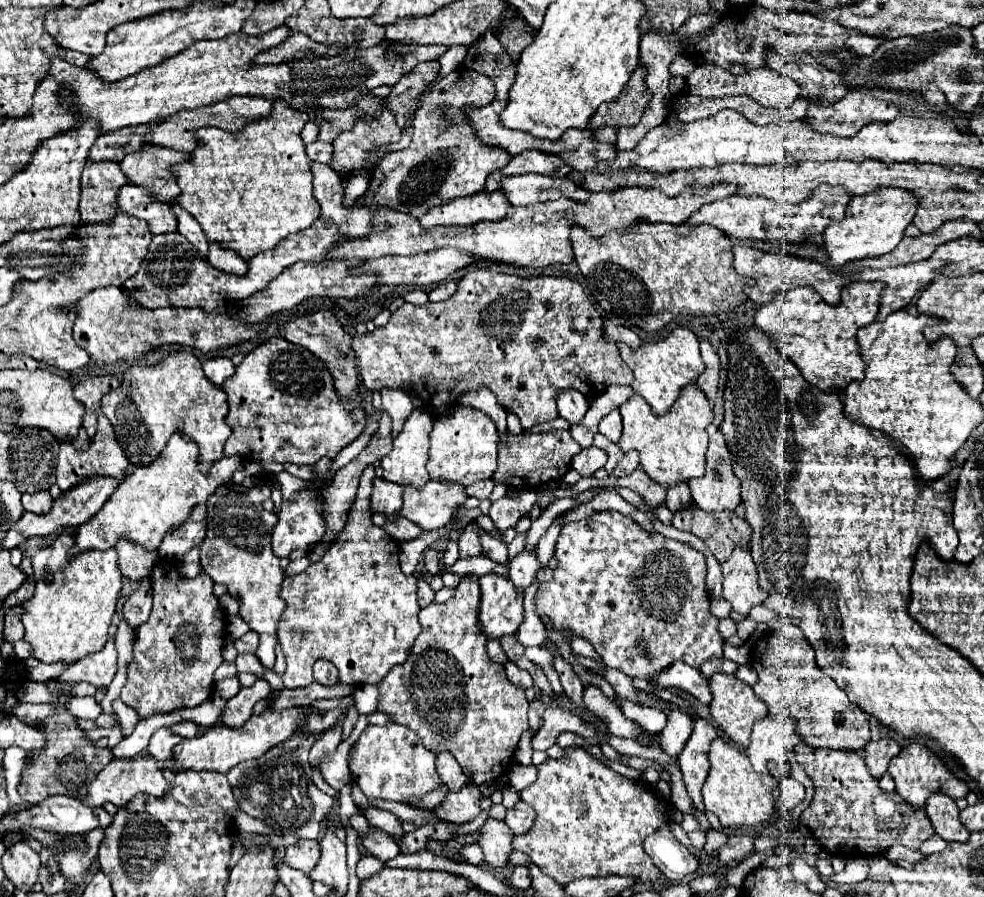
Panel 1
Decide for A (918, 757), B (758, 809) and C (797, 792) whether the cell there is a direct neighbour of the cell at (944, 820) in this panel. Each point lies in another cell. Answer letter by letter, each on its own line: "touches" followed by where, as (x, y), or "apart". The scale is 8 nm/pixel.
A: touches (942, 793)
B: apart
C: apart

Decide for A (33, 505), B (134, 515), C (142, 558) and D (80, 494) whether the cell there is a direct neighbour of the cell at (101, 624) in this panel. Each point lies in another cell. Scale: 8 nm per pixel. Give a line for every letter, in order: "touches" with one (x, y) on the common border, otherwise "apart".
A: apart
B: touches (84, 550)
C: touches (117, 561)
D: touches (60, 530)

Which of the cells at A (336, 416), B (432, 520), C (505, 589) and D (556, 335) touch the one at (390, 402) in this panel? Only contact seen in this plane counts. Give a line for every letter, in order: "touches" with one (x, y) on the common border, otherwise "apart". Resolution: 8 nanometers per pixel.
A: apart
B: apart
C: apart
D: touches (391, 388)

